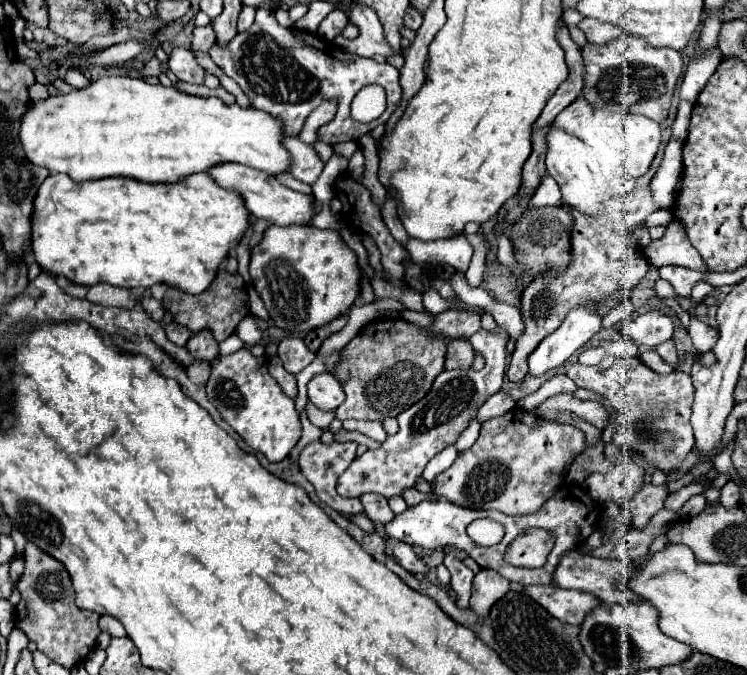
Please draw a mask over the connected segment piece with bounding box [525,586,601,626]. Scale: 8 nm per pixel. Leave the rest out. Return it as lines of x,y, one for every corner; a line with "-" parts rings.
527,586
525,592
531,598
535,598
535,602
541,604
551,616
575,626
583,624
585,616
601,604
601,600
591,596
589,592
563,590
559,586
551,586
551,588

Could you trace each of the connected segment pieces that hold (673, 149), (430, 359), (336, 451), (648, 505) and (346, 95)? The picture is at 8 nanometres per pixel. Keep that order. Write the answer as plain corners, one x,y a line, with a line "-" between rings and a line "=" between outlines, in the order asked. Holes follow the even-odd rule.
671,136
669,144
665,146
665,156
661,160
661,166
649,184
653,202
661,210
669,210
673,204
673,192
675,192
679,176
683,172
681,148
683,148
683,142
675,136
=
377,318
369,322
341,352
337,380
347,398
335,410
337,418
383,422
389,416
399,416
429,392
433,380
443,372
443,362
445,340
427,338
419,326
403,318
-
377,348
385,348
389,354
377,354
=
311,442
307,444
301,454
299,454
299,468
303,472
303,476
315,486
315,492
317,496
327,504
331,506
333,510
337,510
339,514
347,514
347,516
353,516
353,514
363,514
363,504
359,500
347,500
347,498
341,498
337,492
335,492
335,482
339,478
339,474
343,474
343,470
355,460
355,450
357,450
357,444
355,442
331,442
331,444
323,444
323,442
=
644,484
643,488
637,492
637,496
625,506
633,514
633,524
635,528
643,530
643,526
649,524
651,516
663,508
663,502
667,498
667,485
653,486
=
267,6
257,8
255,22
249,30
239,32
231,44
219,46
213,44
209,48
209,56
213,62
223,68
227,76
231,76
245,96
251,100
251,106
271,112
275,118
281,118
285,122
285,132
289,136
297,136
309,116
323,100
339,98
339,110
335,120
321,126
319,140
335,146
339,142
359,140
363,134
371,132
375,126
385,124
389,116
395,112
401,100
401,86
399,86
399,70
391,64
379,64
371,58
361,58
349,52
343,52
339,46
321,40
319,46
307,46
303,32
295,28
283,28
277,24
273,10
-
369,84
379,84
387,92
387,110
373,122
363,124
355,122
349,114
349,106
353,96

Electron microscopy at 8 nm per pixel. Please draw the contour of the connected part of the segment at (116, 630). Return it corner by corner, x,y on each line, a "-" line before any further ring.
101,616
101,618
99,618
99,626
101,626
101,630
107,632
109,636
125,636
123,624
121,624
117,618
113,618
113,616

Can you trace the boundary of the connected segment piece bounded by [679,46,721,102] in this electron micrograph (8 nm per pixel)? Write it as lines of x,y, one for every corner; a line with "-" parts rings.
715,46
709,52
703,52
703,56
699,56
699,60
691,60
687,66
685,78
681,82
681,88
679,88
679,98
695,102
699,92
705,88
709,76
717,70
719,62
721,62
719,46

